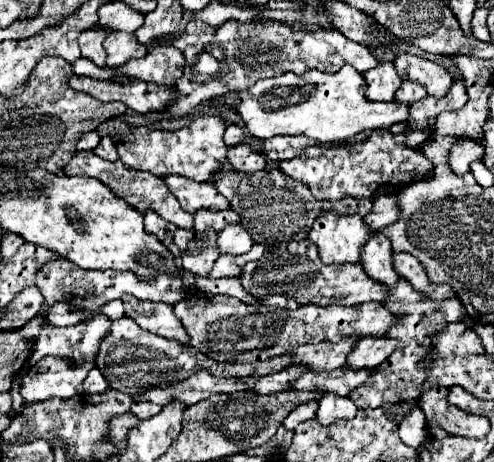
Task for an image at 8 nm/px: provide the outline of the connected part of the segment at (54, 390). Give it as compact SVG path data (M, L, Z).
M56 356L42 358L28 370L20 386L24 404L44 402L52 396L76 396L78 392L82 392L82 382L94 366L94 362L70 364Z

